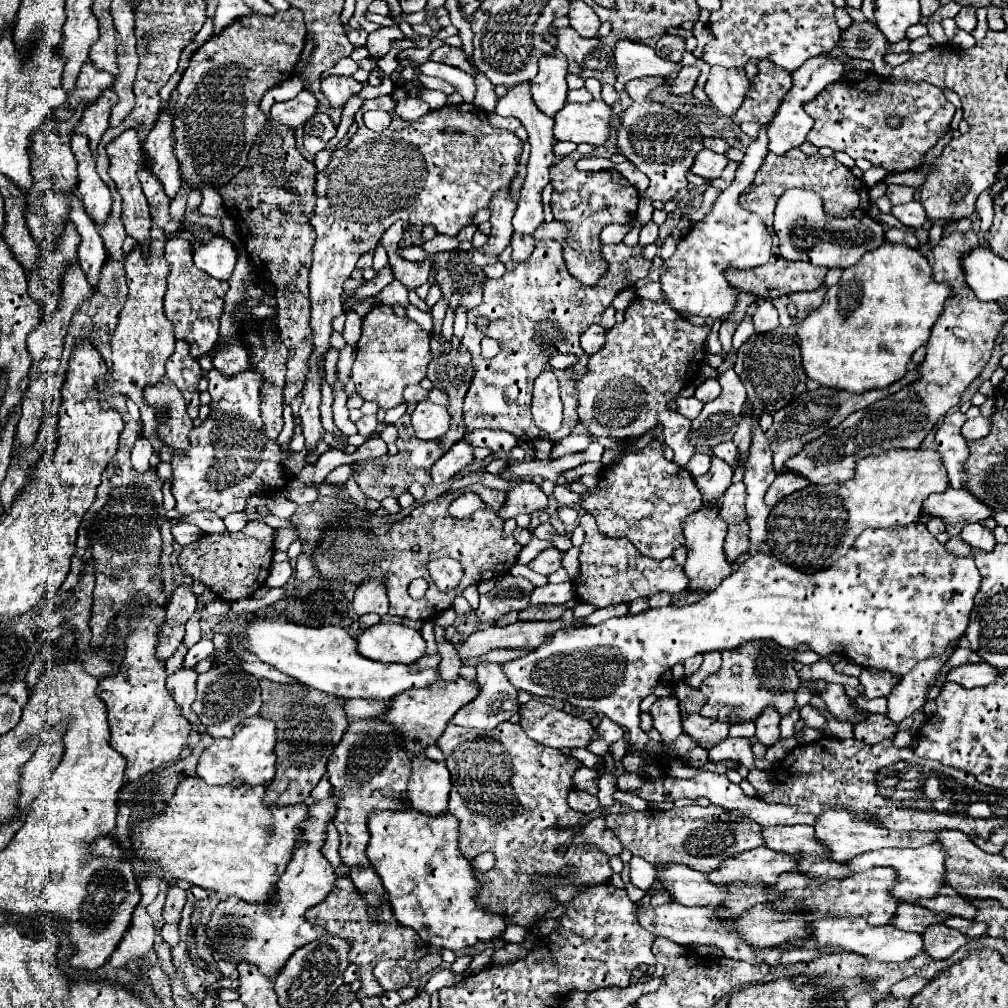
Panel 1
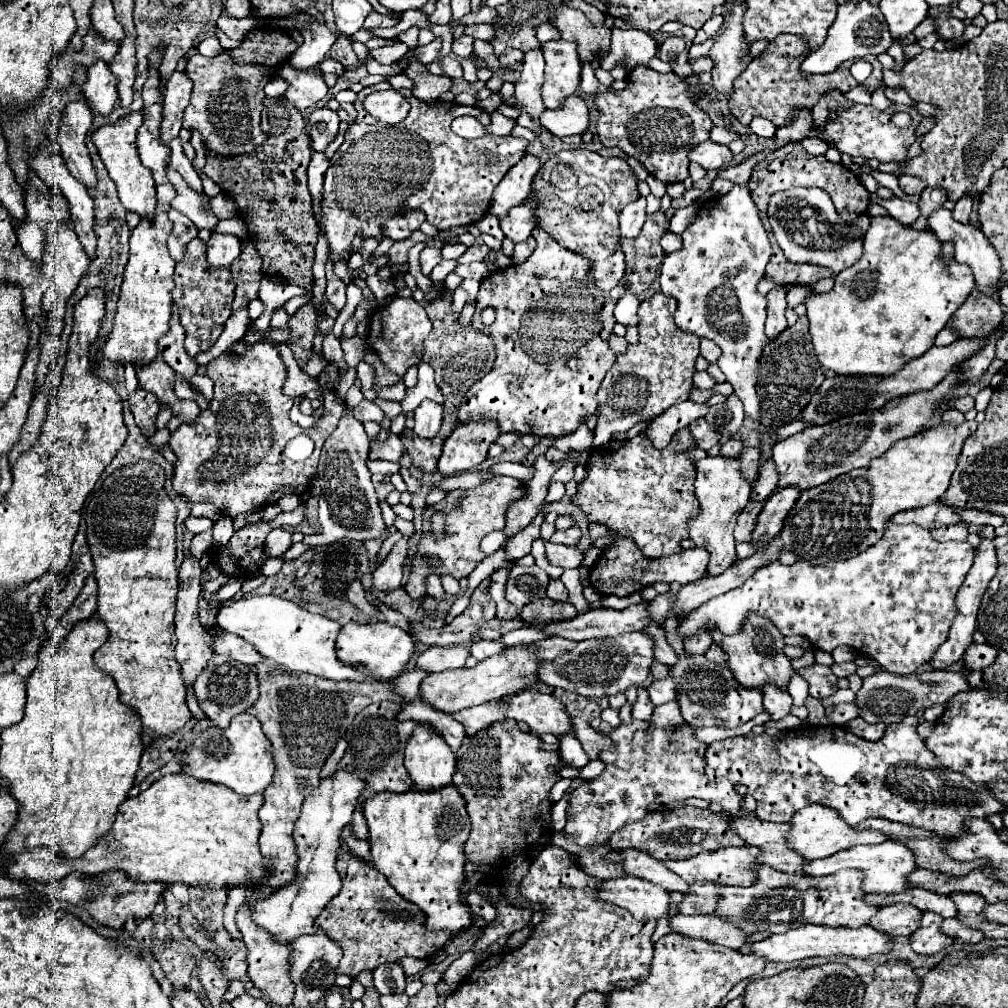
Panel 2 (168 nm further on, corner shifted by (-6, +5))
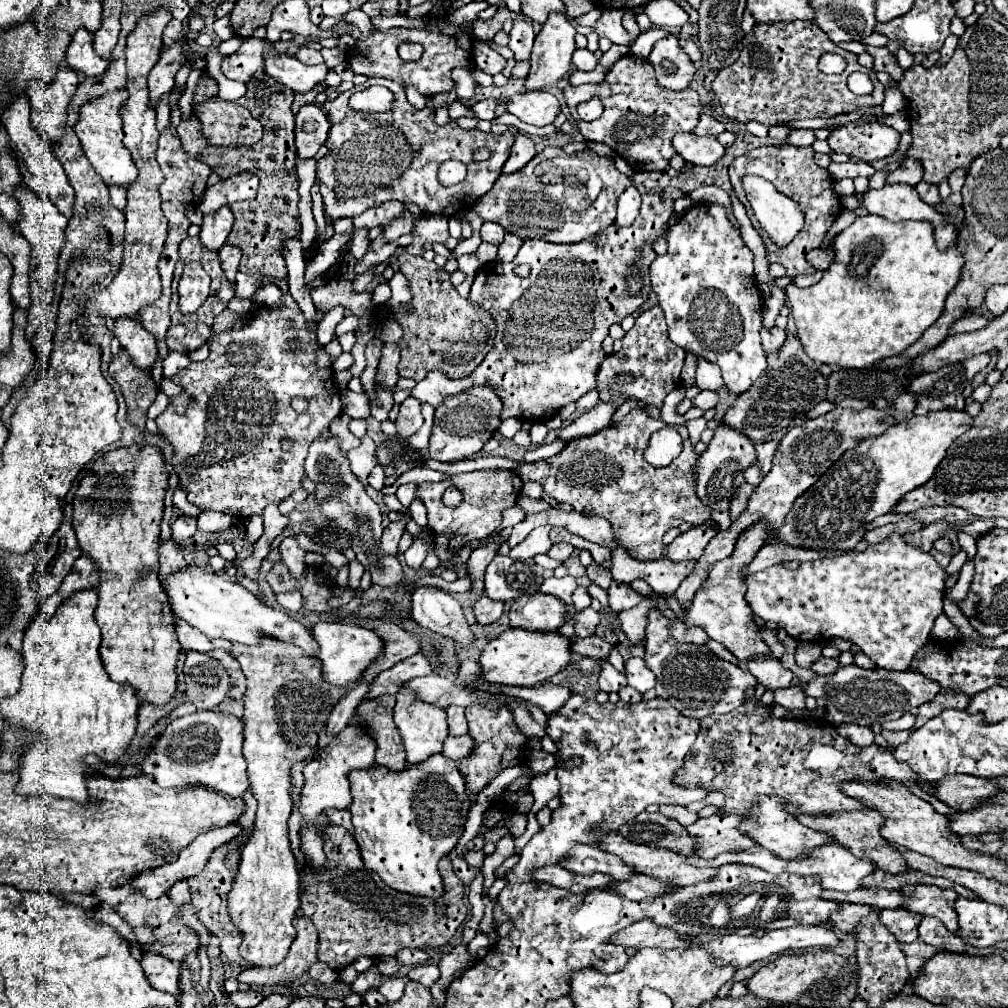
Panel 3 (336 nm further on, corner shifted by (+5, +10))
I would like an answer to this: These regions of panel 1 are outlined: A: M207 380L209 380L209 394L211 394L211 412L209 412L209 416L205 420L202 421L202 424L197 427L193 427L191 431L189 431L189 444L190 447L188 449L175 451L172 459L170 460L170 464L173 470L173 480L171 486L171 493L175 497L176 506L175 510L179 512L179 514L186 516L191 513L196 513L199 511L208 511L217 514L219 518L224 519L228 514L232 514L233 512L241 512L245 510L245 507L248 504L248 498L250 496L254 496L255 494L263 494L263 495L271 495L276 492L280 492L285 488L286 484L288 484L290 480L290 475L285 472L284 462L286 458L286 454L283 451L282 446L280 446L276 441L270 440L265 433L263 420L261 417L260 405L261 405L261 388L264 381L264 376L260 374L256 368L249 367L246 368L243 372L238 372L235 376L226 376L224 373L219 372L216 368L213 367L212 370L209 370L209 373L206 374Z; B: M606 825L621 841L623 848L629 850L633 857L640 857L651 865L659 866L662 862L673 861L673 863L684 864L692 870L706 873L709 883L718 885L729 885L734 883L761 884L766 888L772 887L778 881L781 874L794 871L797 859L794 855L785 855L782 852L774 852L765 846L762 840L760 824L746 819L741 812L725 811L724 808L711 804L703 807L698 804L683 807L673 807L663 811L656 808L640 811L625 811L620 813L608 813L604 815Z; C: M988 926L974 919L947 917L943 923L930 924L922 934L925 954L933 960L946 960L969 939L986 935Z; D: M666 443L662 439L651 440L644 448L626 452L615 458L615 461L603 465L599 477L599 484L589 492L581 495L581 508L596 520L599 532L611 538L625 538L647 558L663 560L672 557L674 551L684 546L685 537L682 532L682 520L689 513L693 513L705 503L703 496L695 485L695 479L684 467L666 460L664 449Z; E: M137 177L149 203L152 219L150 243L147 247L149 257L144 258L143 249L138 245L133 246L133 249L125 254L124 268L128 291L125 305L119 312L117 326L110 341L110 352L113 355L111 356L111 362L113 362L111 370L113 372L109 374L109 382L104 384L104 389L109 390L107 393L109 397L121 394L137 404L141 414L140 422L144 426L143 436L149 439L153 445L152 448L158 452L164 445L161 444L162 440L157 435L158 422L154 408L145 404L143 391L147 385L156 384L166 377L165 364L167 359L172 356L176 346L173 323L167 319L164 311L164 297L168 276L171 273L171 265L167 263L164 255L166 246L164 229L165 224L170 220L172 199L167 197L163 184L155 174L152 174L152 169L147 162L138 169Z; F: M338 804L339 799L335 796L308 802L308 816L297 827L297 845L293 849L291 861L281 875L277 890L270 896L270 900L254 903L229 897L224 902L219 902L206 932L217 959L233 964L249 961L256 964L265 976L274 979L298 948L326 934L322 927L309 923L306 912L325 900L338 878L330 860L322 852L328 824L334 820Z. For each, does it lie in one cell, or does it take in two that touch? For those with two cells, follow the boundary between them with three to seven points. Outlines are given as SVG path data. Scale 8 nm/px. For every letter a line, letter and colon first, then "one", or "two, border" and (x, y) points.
A: one
B: two, border (764, 845), (742, 851), (737, 855), (727, 856), (712, 871), (706, 873)
C: two, border (941, 923), (957, 929), (969, 938)
D: one
E: one
F: one

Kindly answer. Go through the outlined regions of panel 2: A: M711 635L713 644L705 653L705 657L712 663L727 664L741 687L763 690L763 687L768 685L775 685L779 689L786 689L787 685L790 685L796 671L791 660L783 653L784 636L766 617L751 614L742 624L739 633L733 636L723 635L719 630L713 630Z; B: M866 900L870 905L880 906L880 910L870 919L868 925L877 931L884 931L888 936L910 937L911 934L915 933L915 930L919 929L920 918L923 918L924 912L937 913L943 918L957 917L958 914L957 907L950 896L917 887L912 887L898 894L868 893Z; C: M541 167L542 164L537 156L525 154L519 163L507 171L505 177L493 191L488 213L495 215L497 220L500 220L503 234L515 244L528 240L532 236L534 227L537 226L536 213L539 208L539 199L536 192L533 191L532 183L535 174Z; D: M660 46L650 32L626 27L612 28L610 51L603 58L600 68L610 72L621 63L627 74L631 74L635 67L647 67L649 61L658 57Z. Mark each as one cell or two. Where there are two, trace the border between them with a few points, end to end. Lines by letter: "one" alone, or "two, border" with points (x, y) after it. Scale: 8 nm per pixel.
A: two, border (713, 642), (725, 653), (726, 663)
B: two, border (880, 906), (896, 902), (908, 902), (917, 906), (923, 912)
C: two, border (533, 191), (522, 202), (514, 206), (501, 220)
D: one

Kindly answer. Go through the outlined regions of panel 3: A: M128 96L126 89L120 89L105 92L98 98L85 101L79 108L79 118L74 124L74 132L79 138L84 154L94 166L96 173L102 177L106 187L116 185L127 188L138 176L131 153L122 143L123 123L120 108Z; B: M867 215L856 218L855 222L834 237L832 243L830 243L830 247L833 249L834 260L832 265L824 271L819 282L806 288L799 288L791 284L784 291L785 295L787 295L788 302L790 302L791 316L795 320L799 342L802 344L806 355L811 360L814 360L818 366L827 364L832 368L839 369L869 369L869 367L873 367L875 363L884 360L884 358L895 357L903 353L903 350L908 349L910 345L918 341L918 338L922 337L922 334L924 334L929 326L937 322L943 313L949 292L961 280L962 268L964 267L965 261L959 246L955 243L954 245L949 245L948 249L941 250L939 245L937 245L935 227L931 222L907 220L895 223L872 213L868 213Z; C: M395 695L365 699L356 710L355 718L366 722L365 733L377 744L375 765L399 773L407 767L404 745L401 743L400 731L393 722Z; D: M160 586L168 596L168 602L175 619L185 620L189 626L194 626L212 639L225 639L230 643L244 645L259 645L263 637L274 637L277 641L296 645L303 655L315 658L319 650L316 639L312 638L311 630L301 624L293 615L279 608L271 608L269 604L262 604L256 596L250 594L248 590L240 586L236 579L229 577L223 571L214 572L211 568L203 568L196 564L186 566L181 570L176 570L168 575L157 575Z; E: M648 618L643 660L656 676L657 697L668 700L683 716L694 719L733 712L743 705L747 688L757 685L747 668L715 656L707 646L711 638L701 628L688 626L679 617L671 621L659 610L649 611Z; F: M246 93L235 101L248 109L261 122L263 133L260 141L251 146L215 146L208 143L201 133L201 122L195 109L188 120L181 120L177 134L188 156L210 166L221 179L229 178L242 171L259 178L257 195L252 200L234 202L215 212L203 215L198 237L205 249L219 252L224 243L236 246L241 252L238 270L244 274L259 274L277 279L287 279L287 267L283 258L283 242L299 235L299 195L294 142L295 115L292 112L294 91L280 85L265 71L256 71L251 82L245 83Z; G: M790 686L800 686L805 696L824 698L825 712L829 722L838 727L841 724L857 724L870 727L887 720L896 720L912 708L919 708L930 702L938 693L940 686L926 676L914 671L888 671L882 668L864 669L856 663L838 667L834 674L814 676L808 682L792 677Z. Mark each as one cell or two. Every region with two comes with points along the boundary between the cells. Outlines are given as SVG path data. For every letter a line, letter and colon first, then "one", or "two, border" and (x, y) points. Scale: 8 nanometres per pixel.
A: one
B: one
C: one
D: one
E: two, border (671, 621), (668, 624), (668, 628), (676, 640), (706, 645)
F: two, border (230, 205), (234, 220), (225, 242)
G: one

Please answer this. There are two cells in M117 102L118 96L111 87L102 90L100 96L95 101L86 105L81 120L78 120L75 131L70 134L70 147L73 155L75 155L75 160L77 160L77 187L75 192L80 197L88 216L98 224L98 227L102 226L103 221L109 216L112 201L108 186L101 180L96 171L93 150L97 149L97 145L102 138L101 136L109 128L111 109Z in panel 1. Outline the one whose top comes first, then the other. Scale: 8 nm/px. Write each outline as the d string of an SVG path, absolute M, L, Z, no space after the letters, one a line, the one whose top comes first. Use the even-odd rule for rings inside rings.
M111 87L105 88L91 104L86 105L81 120L78 120L76 133L85 134L89 139L90 149L97 149L101 136L110 126L110 114L118 96Z
M76 131L71 132L70 147L77 160L75 192L80 197L88 216L100 227L109 216L111 193L96 171L94 153L90 149L87 136Z

